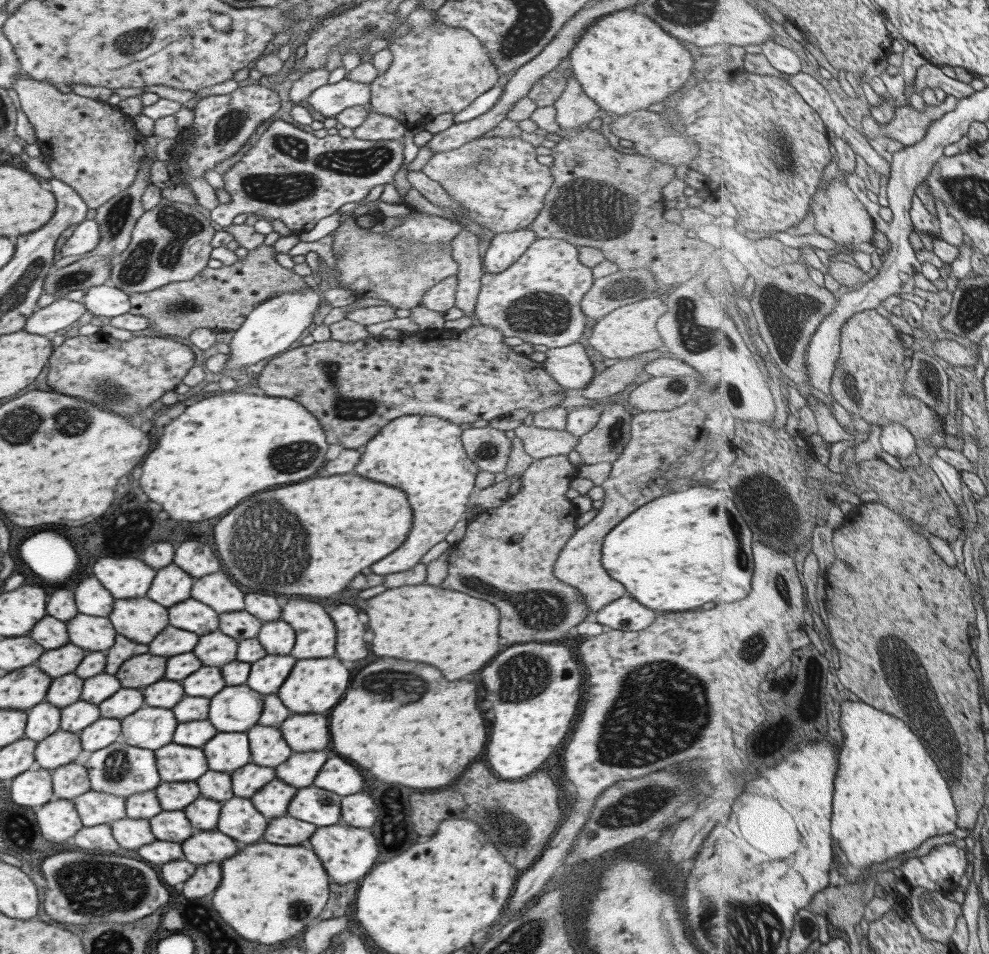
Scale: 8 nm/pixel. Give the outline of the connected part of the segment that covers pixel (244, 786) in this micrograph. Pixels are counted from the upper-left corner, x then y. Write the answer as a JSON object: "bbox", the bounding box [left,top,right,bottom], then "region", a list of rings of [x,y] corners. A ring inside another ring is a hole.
{"bbox":[230,762,275,798],"region":[[[250,762],[230,775],[233,796],[251,798],[262,786],[275,778],[275,769]]]}

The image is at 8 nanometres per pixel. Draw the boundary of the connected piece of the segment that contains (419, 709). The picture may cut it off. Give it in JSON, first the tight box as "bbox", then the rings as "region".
{"bbox":[330,658,488,788],"region":[[[378,658],[360,670],[330,714],[330,736],[332,746],[340,756],[368,768],[384,782],[396,782],[410,788],[438,788],[448,784],[482,754],[488,742],[482,712],[476,706],[474,682],[448,682],[434,666],[396,658]]]}

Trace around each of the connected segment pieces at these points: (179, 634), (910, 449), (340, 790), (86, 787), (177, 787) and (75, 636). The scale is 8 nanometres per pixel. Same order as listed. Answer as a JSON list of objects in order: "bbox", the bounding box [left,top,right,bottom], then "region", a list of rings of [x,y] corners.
[{"bbox":[148,624,199,656],"region":[[[169,624],[148,644],[148,648],[150,648],[150,654],[156,654],[156,656],[184,654],[184,652],[193,652],[199,637],[199,634],[180,630]]]},{"bbox":[880,422,921,461],"region":[[[893,422],[881,428],[880,441],[882,442],[882,447],[900,461],[910,458],[918,450],[918,445],[921,444],[914,436],[914,433],[899,422]]]},{"bbox":[313,758,364,796],"region":[[[330,758],[315,776],[313,785],[336,792],[340,796],[348,796],[362,790],[364,778],[354,766],[350,766],[342,758]]]},{"bbox":[52,762,91,800],"region":[[[71,762],[52,771],[53,796],[73,800],[91,789],[88,770],[84,765]]]},{"bbox":[156,781,199,810],"region":[[[196,781],[192,782],[161,782],[156,788],[160,806],[163,810],[184,810],[198,797],[199,786]]]},{"bbox":[66,613,116,652],"region":[[[78,613],[66,624],[69,642],[87,652],[106,652],[116,639],[116,630],[109,617]]]}]

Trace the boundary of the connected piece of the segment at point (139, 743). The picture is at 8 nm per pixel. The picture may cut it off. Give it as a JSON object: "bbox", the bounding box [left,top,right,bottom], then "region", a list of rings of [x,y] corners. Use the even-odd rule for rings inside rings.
{"bbox":[120,705,176,750],"region":[[[144,705],[121,720],[120,740],[130,746],[158,750],[172,742],[176,724],[172,710]]]}

